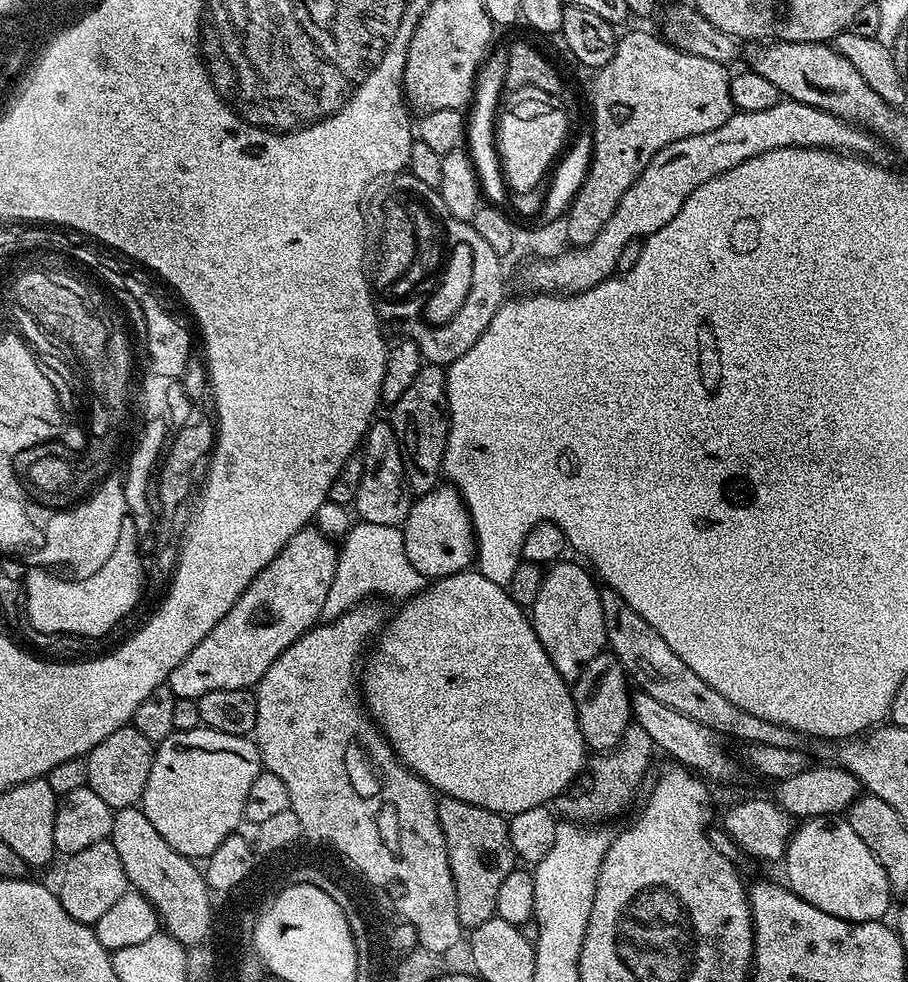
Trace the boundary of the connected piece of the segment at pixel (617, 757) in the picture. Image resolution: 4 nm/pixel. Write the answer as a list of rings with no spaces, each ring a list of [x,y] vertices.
[[[635,722],[628,725],[620,743],[611,751],[597,753],[585,763],[581,772],[571,787],[557,797],[556,806],[565,819],[580,824],[593,823],[592,820],[604,816],[610,818],[622,813],[632,802],[638,788],[641,786],[654,753],[654,745],[646,730]]]

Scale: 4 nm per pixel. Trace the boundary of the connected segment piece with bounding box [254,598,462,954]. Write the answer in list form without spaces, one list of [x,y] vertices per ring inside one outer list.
[[[372,598],[367,602],[356,604],[348,612],[342,613],[340,617],[334,618],[330,622],[317,623],[308,631],[303,632],[290,647],[282,650],[282,654],[278,658],[274,658],[270,670],[266,670],[266,674],[262,674],[262,678],[254,686],[258,706],[254,739],[260,751],[261,765],[270,774],[278,774],[278,778],[282,778],[282,783],[286,786],[286,794],[290,794],[288,807],[294,810],[294,814],[298,814],[301,833],[310,838],[324,837],[324,840],[331,840],[337,847],[343,847],[344,852],[347,852],[348,856],[352,856],[352,860],[356,860],[356,864],[360,864],[360,868],[364,868],[364,872],[368,872],[368,876],[372,876],[372,880],[392,880],[392,876],[396,876],[396,880],[400,880],[400,884],[404,884],[404,912],[408,912],[408,916],[412,916],[412,920],[416,920],[415,928],[420,928],[420,936],[415,943],[419,947],[427,948],[427,953],[439,954],[459,945],[462,925],[458,918],[454,878],[450,874],[450,858],[446,854],[446,838],[442,834],[442,826],[438,822],[438,810],[436,809],[438,796],[421,776],[414,774],[400,761],[399,756],[393,752],[392,747],[384,739],[384,733],[370,719],[362,699],[362,661],[369,651],[370,642],[375,641],[386,623],[384,608],[379,603],[383,604],[379,599]]]

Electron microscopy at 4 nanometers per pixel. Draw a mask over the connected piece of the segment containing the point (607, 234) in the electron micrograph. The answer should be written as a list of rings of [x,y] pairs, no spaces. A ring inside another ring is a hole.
[[[787,98],[770,106],[770,110],[733,111],[732,116],[715,130],[706,130],[706,134],[694,134],[690,138],[670,142],[658,150],[658,154],[650,158],[646,170],[638,174],[634,186],[622,194],[622,202],[618,202],[610,222],[602,226],[594,242],[581,248],[572,246],[557,257],[529,263],[524,280],[532,287],[529,289],[540,294],[571,294],[598,286],[617,271],[616,263],[631,240],[639,241],[662,230],[662,226],[666,226],[666,222],[670,222],[678,210],[682,210],[682,202],[686,202],[686,198],[690,198],[690,194],[694,194],[702,182],[710,182],[710,178],[726,174],[726,170],[734,170],[734,166],[742,166],[742,162],[758,158],[758,154],[783,148],[827,148],[868,158],[873,155],[871,152],[875,150],[876,144],[877,137],[859,124]]]

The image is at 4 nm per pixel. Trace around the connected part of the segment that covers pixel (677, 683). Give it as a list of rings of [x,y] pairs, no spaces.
[[[607,586],[600,588],[600,601],[602,602],[602,622],[606,626],[607,647],[612,655],[620,661],[627,673],[627,679],[639,691],[650,694],[650,698],[658,698],[662,706],[670,706],[670,710],[678,710],[678,714],[686,714],[686,718],[694,718],[694,722],[702,722],[710,730],[720,733],[721,737],[733,736],[736,740],[745,740],[745,745],[765,744],[779,748],[799,748],[802,744],[801,733],[790,730],[778,722],[766,722],[766,718],[758,718],[758,714],[746,714],[730,698],[725,698],[714,690],[670,646],[666,646],[666,638],[626,602],[613,588]]]

